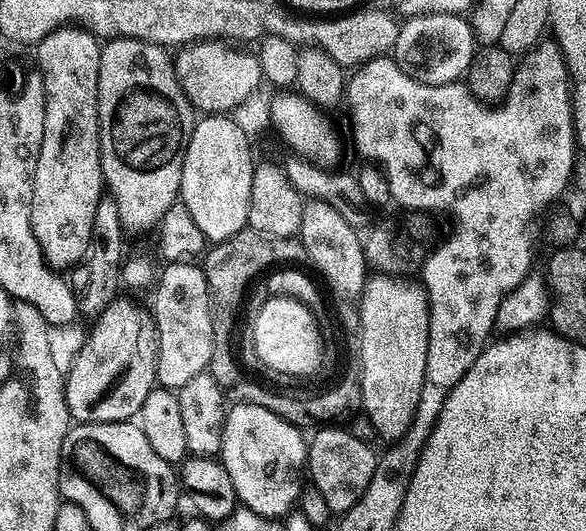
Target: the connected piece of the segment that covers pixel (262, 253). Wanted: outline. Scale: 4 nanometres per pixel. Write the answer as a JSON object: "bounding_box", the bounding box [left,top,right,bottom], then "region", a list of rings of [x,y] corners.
{"bounding_box":[201,230,288,386],"region":[[[244,230],[233,234],[227,240],[218,241],[214,246],[206,249],[207,261],[202,261],[201,267],[203,273],[207,275],[207,285],[211,291],[211,307],[213,309],[211,317],[215,331],[215,345],[209,368],[221,386],[226,385],[228,383],[227,376],[231,376],[235,372],[235,348],[231,345],[231,335],[235,332],[235,319],[239,316],[243,295],[246,294],[251,280],[257,279],[259,275],[262,277],[272,266],[282,265],[286,261],[283,259],[287,256],[287,244],[288,241],[283,238],[262,236],[259,232]]]}

